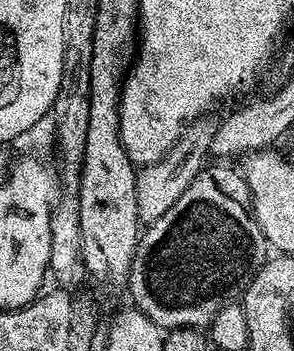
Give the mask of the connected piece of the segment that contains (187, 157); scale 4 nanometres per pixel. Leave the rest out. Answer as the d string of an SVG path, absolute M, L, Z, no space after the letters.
M200 118L188 123L179 141L163 157L138 169L135 193L140 221L150 222L161 218L161 214L165 214L165 210L169 210L169 206L173 206L173 202L177 202L177 198L181 198L181 194L189 190L189 182L193 182L193 178L197 178L197 174L203 171L208 163L216 127L216 121L214 119L211 121L211 118Z

